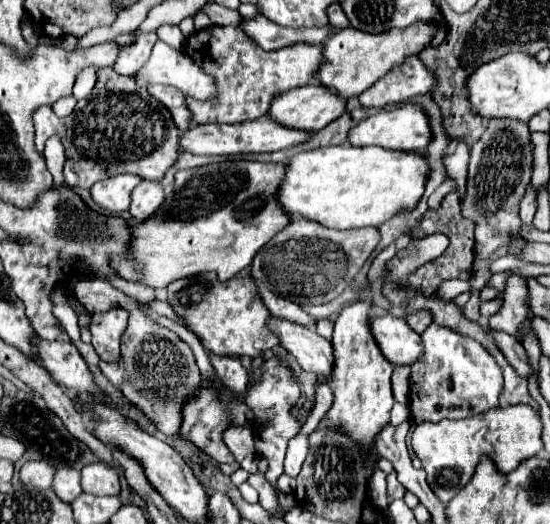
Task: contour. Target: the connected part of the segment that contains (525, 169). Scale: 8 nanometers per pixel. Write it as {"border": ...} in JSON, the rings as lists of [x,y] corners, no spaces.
{"border":[[[490,119],[486,133],[470,151],[468,191],[462,215],[476,223],[476,257],[490,257],[500,245],[510,243],[510,233],[520,231],[518,205],[532,177],[532,145],[528,123],[514,119]]]}

